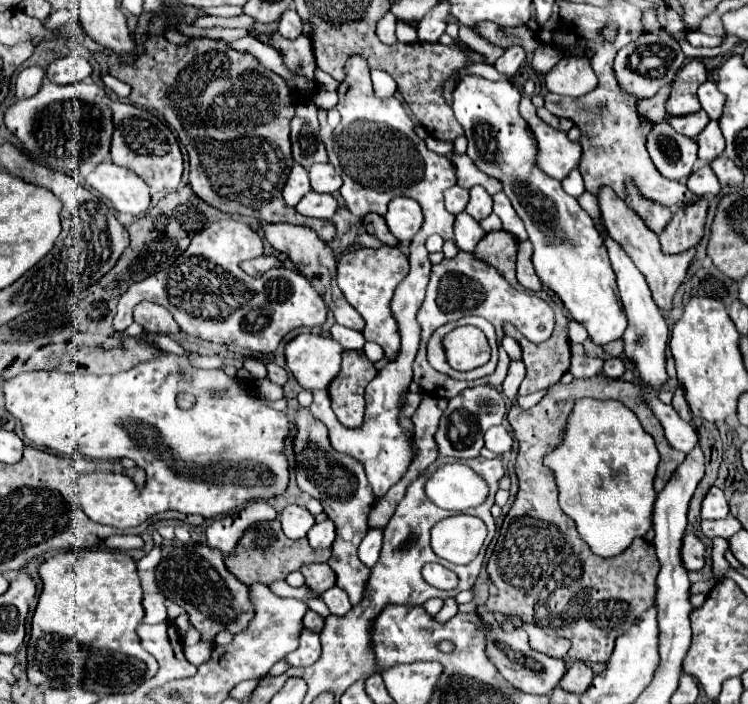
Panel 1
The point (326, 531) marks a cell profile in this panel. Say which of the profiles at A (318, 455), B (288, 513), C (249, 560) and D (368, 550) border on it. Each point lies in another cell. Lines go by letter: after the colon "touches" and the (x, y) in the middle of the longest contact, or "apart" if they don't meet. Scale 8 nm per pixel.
A: touches (335, 530)
B: touches (309, 529)
C: touches (316, 548)
D: apart

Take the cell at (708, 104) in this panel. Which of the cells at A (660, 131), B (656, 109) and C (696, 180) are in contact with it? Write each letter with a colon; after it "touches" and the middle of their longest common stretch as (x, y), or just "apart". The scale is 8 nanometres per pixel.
A: apart
B: apart
C: apart

